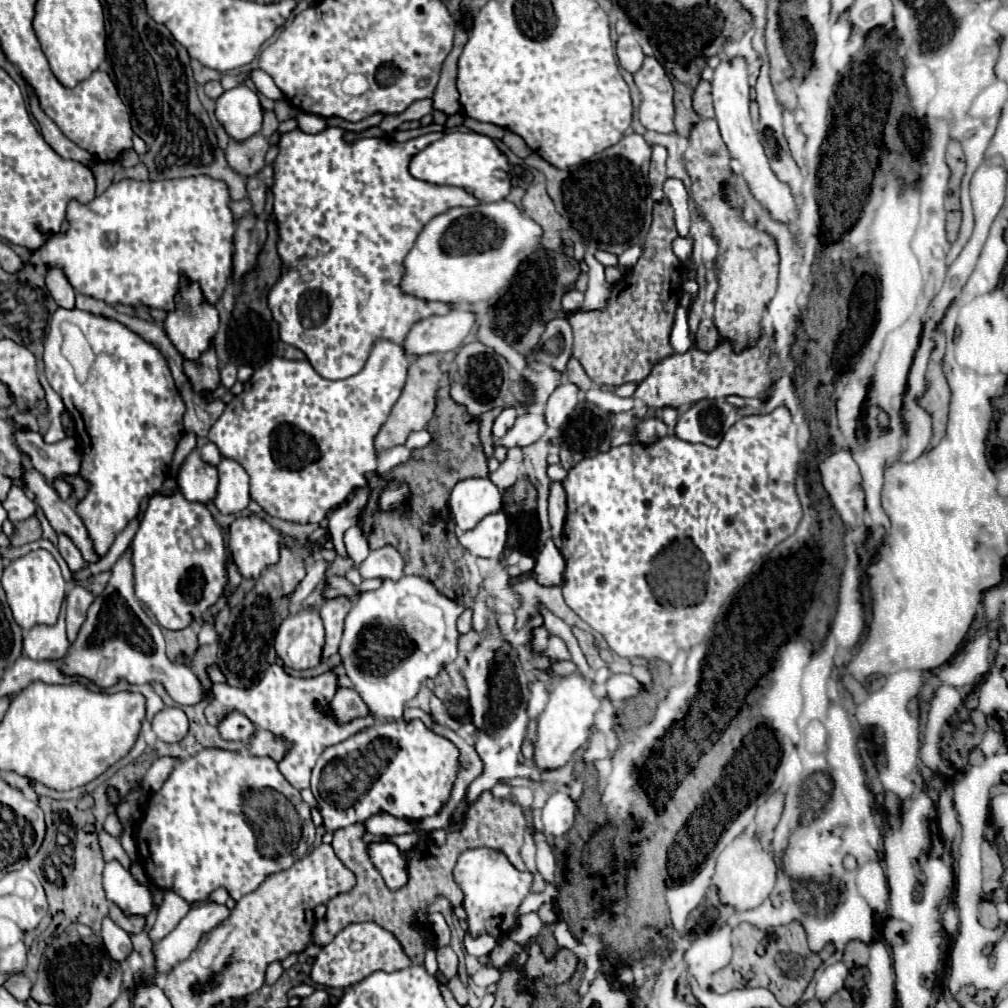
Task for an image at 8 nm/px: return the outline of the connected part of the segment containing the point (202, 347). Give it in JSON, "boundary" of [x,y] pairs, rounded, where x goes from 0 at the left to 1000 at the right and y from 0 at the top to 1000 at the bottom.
{"boundary":[[[180,274],[178,280],[178,288],[174,292],[174,308],[166,312],[164,315],[164,329],[168,333],[168,337],[172,339],[172,343],[178,347],[178,351],[182,355],[193,357],[197,355],[199,349],[205,347],[209,335],[213,333],[217,323],[217,310],[211,302],[207,302],[199,290],[199,284],[193,278],[188,278],[184,274]]]}

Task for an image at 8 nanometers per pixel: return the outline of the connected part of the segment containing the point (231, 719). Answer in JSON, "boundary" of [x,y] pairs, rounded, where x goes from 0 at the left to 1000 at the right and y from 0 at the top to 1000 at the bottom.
{"boundary":[[[229,706],[217,718],[217,726],[223,734],[247,734],[251,728],[251,718],[237,706]]]}

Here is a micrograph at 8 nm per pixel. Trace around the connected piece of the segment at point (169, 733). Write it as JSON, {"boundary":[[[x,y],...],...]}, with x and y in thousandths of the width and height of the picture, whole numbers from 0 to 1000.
{"boundary":[[[162,702],[152,712],[152,726],[162,736],[178,736],[186,728],[186,710],[180,702]]]}

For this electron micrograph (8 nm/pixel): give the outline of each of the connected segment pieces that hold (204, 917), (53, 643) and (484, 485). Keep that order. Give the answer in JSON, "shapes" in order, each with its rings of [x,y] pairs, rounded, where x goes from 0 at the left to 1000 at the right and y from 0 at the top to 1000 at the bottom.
{"shapes":[[[[205,897],[193,903],[188,903],[176,921],[164,929],[152,940],[152,962],[154,966],[168,964],[176,954],[184,952],[199,933],[199,929],[211,923],[227,909],[227,903],[219,897]]],[[[63,611],[57,619],[37,619],[23,631],[23,649],[31,655],[59,655],[61,651],[64,651],[66,643],[68,635],[64,631]]],[[[463,474],[451,480],[445,500],[452,522],[464,527],[483,510],[497,506],[497,488],[485,474]]]]}

